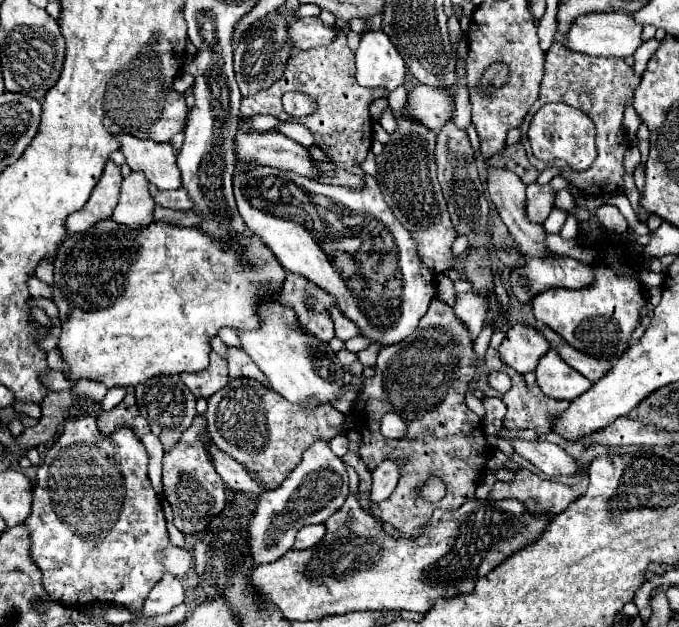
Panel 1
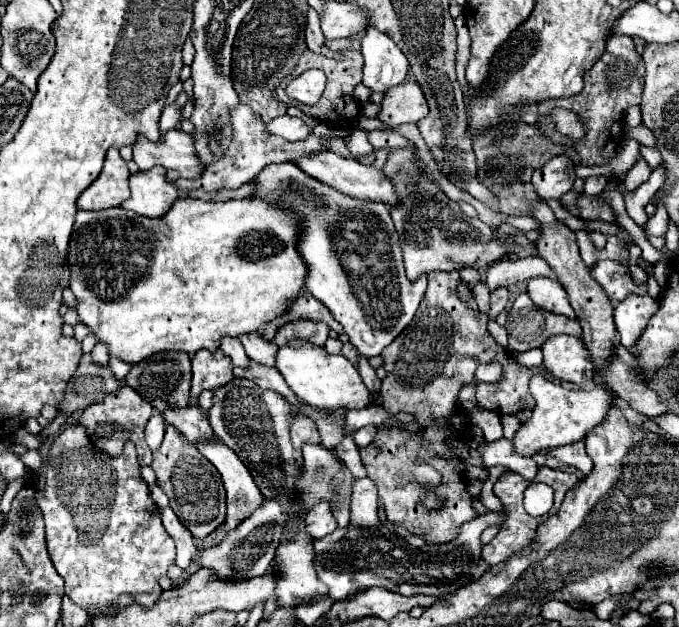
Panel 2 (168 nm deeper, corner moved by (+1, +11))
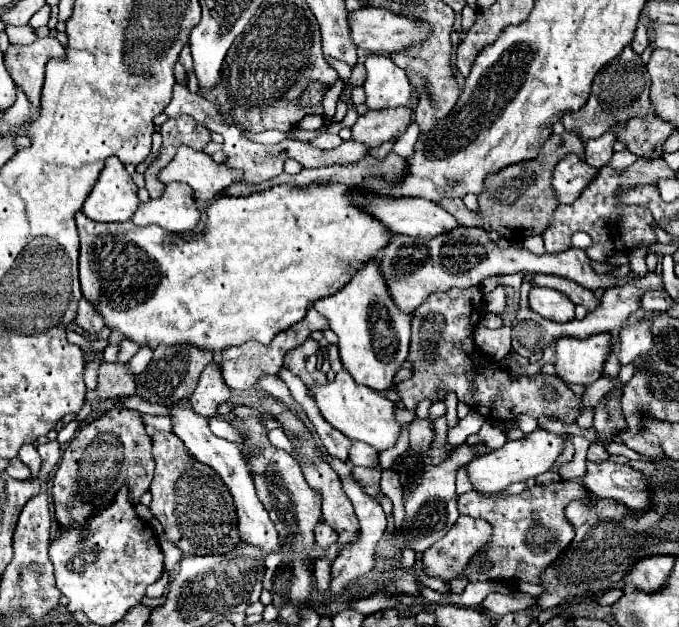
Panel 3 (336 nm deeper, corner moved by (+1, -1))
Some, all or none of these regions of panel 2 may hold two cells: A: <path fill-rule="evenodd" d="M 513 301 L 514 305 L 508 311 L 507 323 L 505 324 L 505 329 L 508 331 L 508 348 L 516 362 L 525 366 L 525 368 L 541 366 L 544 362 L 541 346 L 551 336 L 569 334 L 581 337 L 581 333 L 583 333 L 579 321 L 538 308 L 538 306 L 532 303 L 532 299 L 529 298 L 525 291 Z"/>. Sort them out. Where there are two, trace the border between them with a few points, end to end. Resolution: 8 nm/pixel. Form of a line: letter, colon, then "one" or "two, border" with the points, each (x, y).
A: two, border (540, 348), (534, 347), (513, 355)

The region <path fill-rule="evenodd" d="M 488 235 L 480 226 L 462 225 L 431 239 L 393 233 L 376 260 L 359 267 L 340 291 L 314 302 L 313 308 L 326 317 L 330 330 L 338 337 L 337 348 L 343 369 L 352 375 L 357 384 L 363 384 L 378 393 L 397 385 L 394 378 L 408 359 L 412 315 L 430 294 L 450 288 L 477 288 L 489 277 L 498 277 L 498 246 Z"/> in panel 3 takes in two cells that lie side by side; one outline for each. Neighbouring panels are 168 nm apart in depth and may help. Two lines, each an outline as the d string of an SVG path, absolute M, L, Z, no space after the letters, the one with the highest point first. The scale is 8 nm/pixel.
M462 225L431 239L393 233L387 246L377 254L376 261L394 304L405 314L414 313L414 310L436 291L447 291L450 288L477 288L489 277L498 277L498 246L488 235L480 226Z
M375 259L359 267L340 291L314 302L313 308L319 315L326 317L330 330L338 337L337 348L343 369L352 375L357 384L363 384L378 393L386 392L397 385L394 378L408 359L413 313L405 314L394 304Z

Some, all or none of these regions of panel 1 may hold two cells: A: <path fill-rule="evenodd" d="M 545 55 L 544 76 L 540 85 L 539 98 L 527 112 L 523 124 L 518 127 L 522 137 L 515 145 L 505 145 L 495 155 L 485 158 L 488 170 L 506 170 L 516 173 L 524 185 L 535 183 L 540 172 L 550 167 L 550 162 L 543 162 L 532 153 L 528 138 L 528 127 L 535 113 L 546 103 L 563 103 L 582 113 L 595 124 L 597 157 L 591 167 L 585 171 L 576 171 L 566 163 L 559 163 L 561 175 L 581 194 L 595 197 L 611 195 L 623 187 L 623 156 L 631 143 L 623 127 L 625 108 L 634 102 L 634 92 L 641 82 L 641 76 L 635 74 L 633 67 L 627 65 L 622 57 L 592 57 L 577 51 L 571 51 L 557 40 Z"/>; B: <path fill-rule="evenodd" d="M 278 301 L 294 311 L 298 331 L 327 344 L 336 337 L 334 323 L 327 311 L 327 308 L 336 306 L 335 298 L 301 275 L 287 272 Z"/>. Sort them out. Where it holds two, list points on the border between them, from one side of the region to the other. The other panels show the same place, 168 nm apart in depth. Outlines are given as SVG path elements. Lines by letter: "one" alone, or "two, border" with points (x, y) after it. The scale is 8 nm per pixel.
A: two, border (520, 142), (528, 160), (540, 171)
B: one

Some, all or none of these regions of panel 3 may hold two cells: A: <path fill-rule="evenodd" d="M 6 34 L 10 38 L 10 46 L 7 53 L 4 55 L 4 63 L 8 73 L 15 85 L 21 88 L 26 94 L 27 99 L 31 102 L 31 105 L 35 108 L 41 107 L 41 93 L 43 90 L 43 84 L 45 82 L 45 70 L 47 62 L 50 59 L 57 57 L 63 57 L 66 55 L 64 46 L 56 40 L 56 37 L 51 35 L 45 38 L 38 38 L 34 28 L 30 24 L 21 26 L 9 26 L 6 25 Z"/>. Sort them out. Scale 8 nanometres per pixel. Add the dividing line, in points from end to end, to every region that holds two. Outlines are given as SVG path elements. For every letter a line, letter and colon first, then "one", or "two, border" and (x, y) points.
A: two, border (37, 37), (27, 45), (10, 45)

